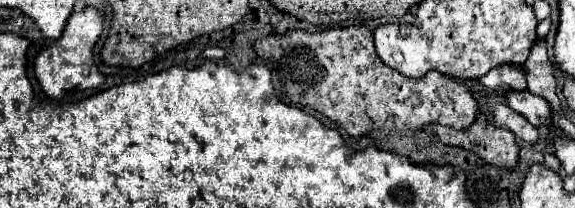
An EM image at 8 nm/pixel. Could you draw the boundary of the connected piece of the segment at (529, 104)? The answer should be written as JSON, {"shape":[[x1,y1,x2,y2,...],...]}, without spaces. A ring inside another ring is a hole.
{"shape":[[508,90,506,92,506,100,508,106,512,110,516,110,518,114,526,116,530,124,538,126,546,126,550,120,550,106,544,98,532,94,530,90]]}

